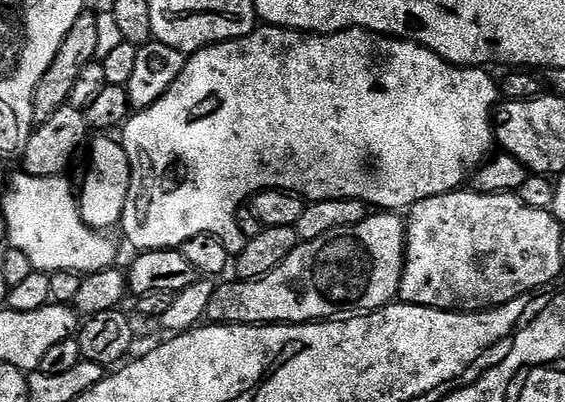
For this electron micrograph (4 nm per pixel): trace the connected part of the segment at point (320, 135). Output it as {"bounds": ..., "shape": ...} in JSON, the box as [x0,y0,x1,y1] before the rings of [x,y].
{"bounds":[122,26,498,258],"shape":[[[260,26],[246,38],[211,44],[209,48],[191,53],[180,80],[162,98],[158,98],[154,106],[139,109],[122,126],[122,143],[132,167],[132,181],[122,221],[124,236],[136,250],[153,252],[159,248],[179,249],[180,245],[198,234],[210,234],[222,241],[230,258],[235,258],[246,251],[250,239],[249,233],[246,234],[236,221],[236,211],[243,204],[245,207],[257,192],[291,192],[312,202],[361,199],[376,210],[408,210],[426,198],[455,192],[463,185],[460,183],[464,179],[465,183],[494,152],[494,109],[498,104],[498,84],[486,73],[484,68],[447,64],[441,56],[435,56],[421,44],[365,32],[363,28],[331,34],[305,34],[293,32],[291,28]]]}

